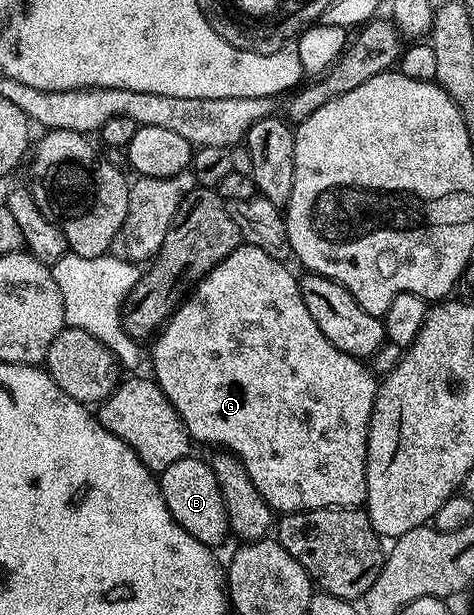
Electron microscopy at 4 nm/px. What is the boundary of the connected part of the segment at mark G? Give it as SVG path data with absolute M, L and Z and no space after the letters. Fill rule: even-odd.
M245 242L232 250L228 258L224 258L207 276L193 285L194 293L175 307L169 319L153 337L154 349L150 352L150 364L154 367L152 379L184 422L191 441L215 444L218 450L225 450L242 463L248 478L275 513L310 512L313 508L357 508L366 503L366 443L372 410L378 397L379 381L359 357L349 356L344 350L332 346L328 338L324 338L320 326L316 326L312 314L308 314L308 306L304 306L299 277L294 277L286 267L283 261Z

